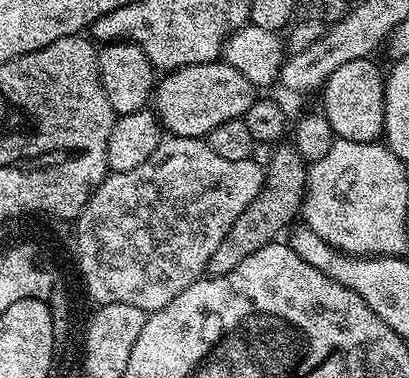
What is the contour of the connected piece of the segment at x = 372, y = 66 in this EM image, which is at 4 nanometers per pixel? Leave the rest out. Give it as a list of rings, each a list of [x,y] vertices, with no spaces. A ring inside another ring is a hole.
[[[364,57],[351,59],[335,71],[325,81],[325,108],[323,114],[330,121],[334,134],[355,143],[376,142],[385,131],[385,82],[383,69],[376,65],[376,60]]]

